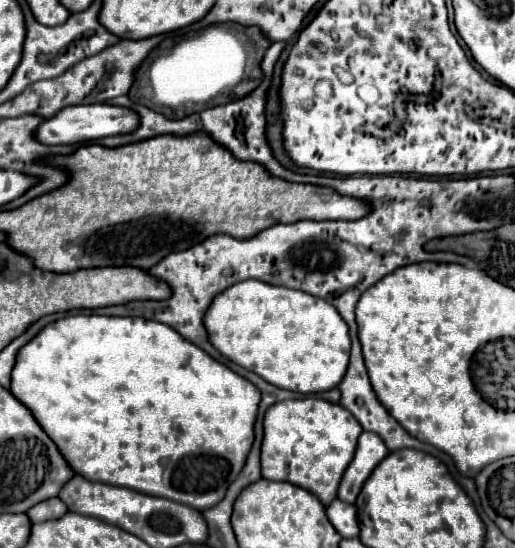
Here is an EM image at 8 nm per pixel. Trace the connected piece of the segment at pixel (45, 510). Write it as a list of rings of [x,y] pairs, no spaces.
[[[53,497],[53,499],[41,501],[41,503],[37,503],[33,509],[29,509],[27,517],[29,517],[33,523],[41,523],[41,521],[49,521],[49,519],[59,519],[59,517],[63,517],[65,511],[67,511],[65,503],[63,503],[59,497]]]

